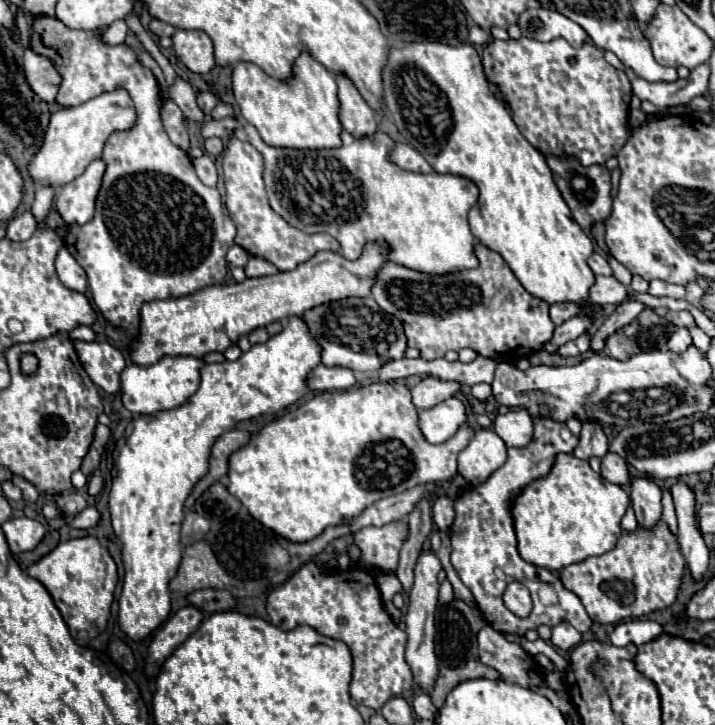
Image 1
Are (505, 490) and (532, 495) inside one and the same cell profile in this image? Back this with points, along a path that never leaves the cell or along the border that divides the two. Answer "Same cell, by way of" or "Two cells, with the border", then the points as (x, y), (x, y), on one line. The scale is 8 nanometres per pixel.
Two cells, with the border (555, 572), (529, 564), (529, 562), (521, 558), (518, 551), (512, 507), (515, 498), (531, 482), (544, 478), (549, 474), (559, 454), (573, 453)

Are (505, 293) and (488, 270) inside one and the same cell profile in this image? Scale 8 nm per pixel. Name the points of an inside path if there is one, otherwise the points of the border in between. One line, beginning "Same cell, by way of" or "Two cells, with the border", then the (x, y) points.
Same cell, by way of (497, 280)

